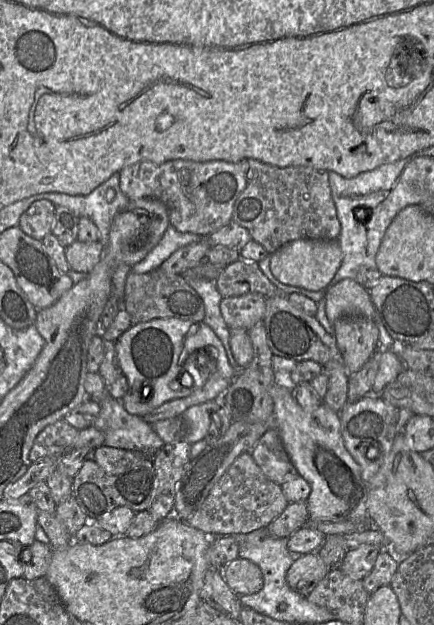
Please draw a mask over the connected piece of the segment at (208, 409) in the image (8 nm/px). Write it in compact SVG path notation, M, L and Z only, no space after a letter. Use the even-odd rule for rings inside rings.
M222 397L205 403L193 405L181 415L186 423L184 440L189 444L205 438L208 433L211 414L218 411Z

